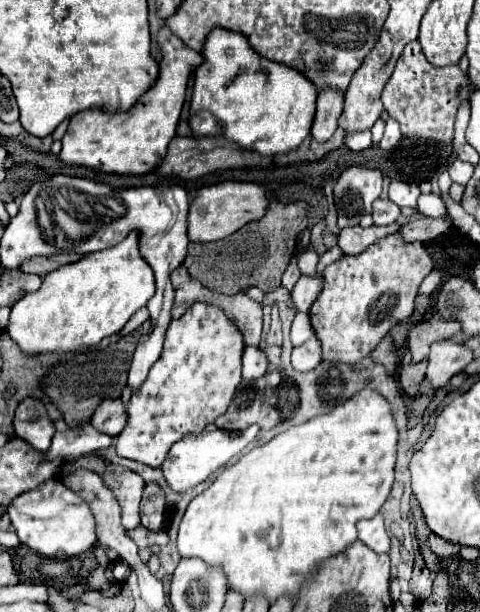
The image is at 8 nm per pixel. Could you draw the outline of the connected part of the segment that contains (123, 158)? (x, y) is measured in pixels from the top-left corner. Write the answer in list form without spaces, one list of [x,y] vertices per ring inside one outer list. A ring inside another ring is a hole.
[[[167,27],[159,31],[159,45],[163,55],[163,61],[159,63],[161,77],[147,91],[145,99],[125,115],[105,115],[101,111],[83,111],[73,115],[67,133],[61,139],[63,149],[59,159],[63,163],[117,175],[143,175],[157,167],[157,159],[165,155],[169,141],[175,137],[189,71],[201,63],[201,53],[185,47]]]

